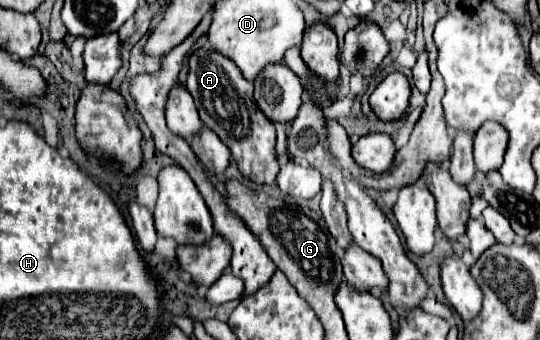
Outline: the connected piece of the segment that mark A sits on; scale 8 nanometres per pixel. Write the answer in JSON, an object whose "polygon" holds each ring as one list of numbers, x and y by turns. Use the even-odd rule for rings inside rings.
{"polygon":[[203,47,189,57,189,77,185,87,193,95,195,107,205,127,215,131,229,147,241,175,259,185,275,183,279,173,275,155,275,125,265,119,257,107,253,99,253,83,241,75,239,67,221,53]]}

